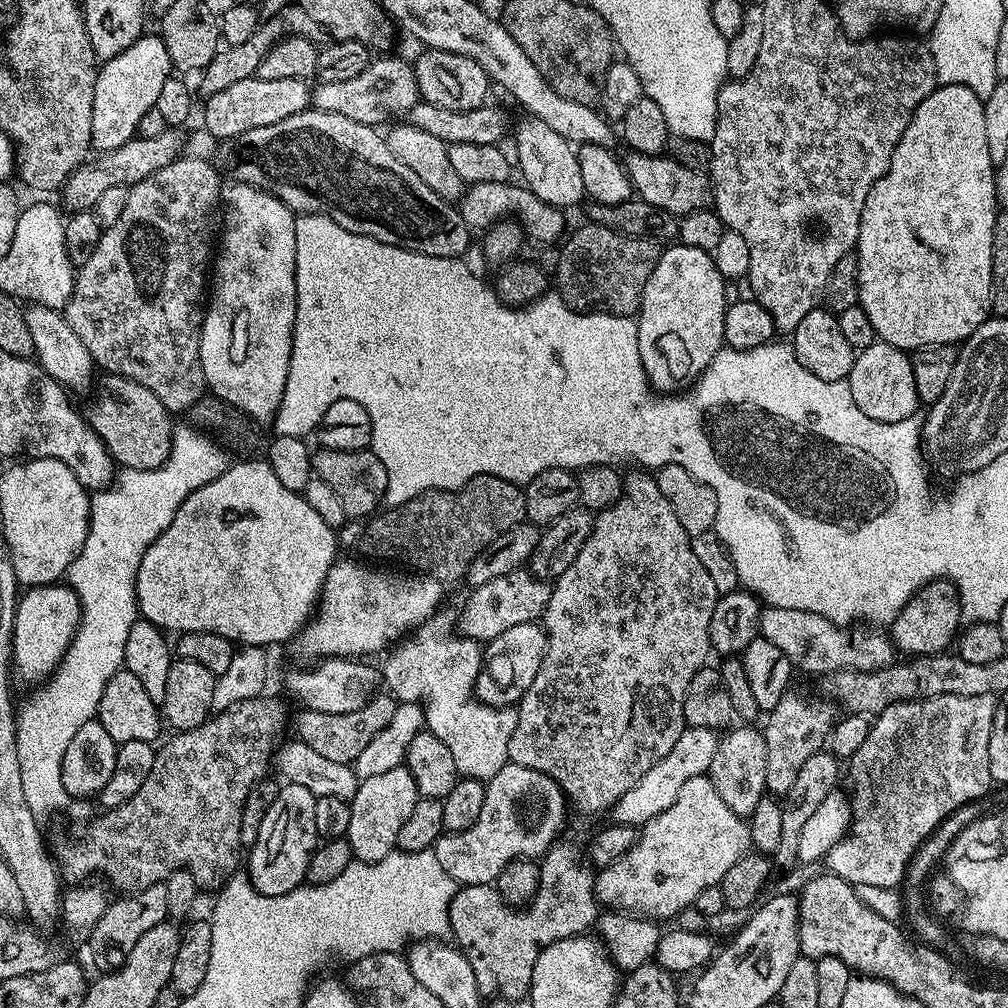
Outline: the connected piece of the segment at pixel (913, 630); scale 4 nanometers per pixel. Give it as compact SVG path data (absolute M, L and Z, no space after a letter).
M932 580L902 606L898 618L890 626L890 639L901 653L909 652L909 657L935 656L951 649L948 648L951 644L953 647L961 628L959 592L949 580Z

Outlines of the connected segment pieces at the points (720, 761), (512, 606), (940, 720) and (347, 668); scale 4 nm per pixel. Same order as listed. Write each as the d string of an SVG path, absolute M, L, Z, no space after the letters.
M732 726L717 739L714 758L706 773L708 780L718 790L718 798L734 810L734 814L749 817L766 794L766 738L756 726Z
M528 570L511 572L502 578L493 578L491 582L475 585L471 591L472 597L464 604L464 616L462 612L462 628L472 640L481 642L498 638L498 634L510 630L510 626L522 626L523 624L539 621L543 617L544 611L548 608L550 594L552 593L549 581L537 580Z
M946 694L945 696L935 696L925 700L897 700L895 704L886 706L872 720L872 728L866 734L866 742L858 746L858 754L854 754L846 764L846 784L850 793L851 801L851 824L848 832L843 838L829 850L826 857L828 864L827 871L833 876L842 878L847 884L853 886L878 886L879 888L899 889L904 883L904 871L910 862L912 855L920 849L920 844L932 831L958 806L969 804L972 800L977 800L980 796L988 796L988 787L994 784L990 774L990 730L994 726L994 714L996 713L997 697L990 694L974 694L973 696L955 696Z
M330 656L315 661L311 666L290 669L284 676L284 688L309 712L350 714L350 710L362 710L362 706L366 706L366 702L370 702L381 687L381 669L368 663L372 662L360 658Z

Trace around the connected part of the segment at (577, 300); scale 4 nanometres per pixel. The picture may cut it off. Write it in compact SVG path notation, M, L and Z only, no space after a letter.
M584 222L570 236L559 245L556 276L554 272L555 291L576 312L635 317L640 311L642 290L646 290L646 281L650 279L661 254L657 241L623 236L591 222Z

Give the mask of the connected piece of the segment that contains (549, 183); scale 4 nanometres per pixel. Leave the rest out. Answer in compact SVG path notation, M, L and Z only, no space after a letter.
M529 116L523 117L523 119L519 122L517 128L515 125L512 136L516 144L516 156L514 152L514 158L515 161L516 158L518 160L516 166L518 172L522 174L523 179L521 178L521 181L523 185L529 188L540 201L559 208L567 208L566 206L572 206L580 200L583 201L584 187L582 186L581 170L578 167L575 147L568 143L568 140L562 138L561 135L555 133L554 130L551 130L550 126L547 126L546 122L542 122L541 119Z

